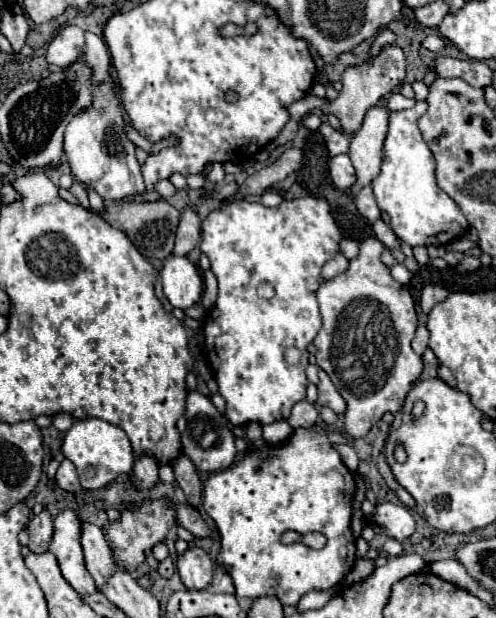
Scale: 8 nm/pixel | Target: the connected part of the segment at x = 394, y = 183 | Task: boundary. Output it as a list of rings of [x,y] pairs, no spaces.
[[[416,101],[412,109],[392,111],[384,157],[378,177],[372,181],[376,203],[390,217],[392,231],[408,245],[446,245],[468,231],[468,221],[460,207],[438,187],[434,169],[436,161],[420,135],[418,119],[426,113],[428,103]]]

